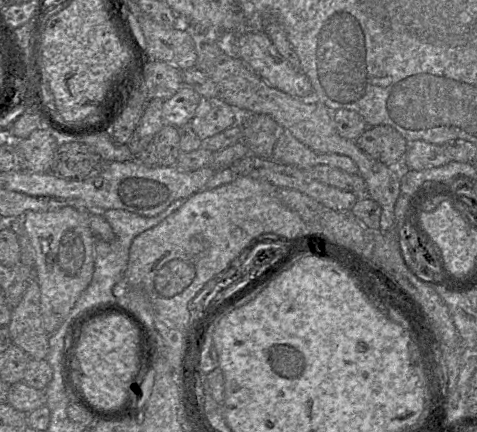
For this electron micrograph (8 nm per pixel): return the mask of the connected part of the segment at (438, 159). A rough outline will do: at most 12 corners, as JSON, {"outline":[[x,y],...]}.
{"outline":[[409,143],[404,165],[413,171],[451,162],[444,146]]}

